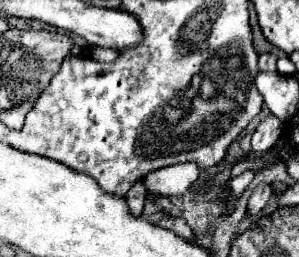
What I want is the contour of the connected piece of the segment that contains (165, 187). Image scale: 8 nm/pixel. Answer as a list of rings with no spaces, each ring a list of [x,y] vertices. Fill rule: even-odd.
[[[194,162],[176,164],[176,166],[150,172],[144,178],[144,186],[152,194],[158,194],[164,198],[176,198],[192,188],[194,180],[198,180],[198,174],[200,174],[200,168]]]

